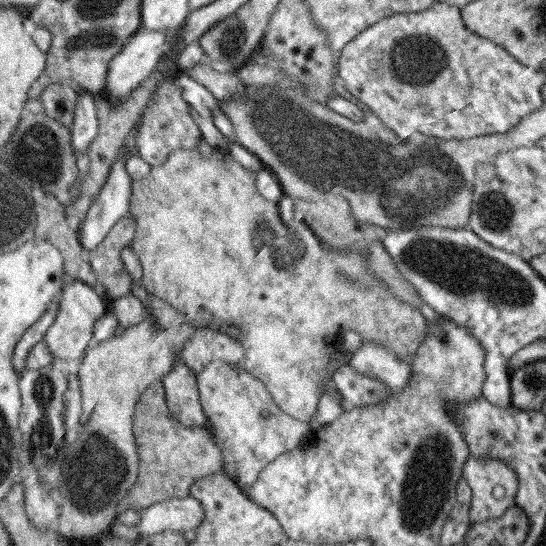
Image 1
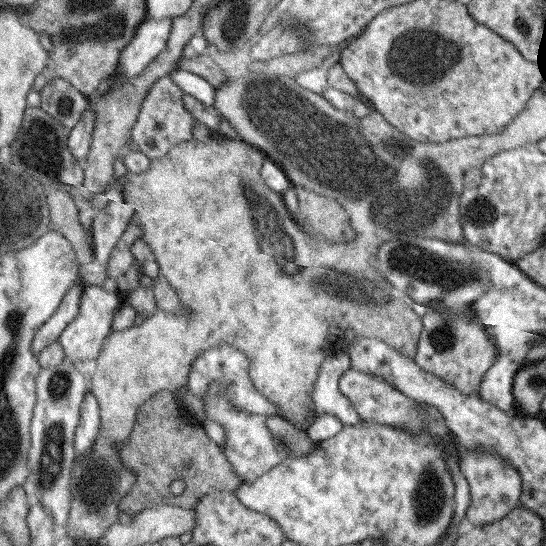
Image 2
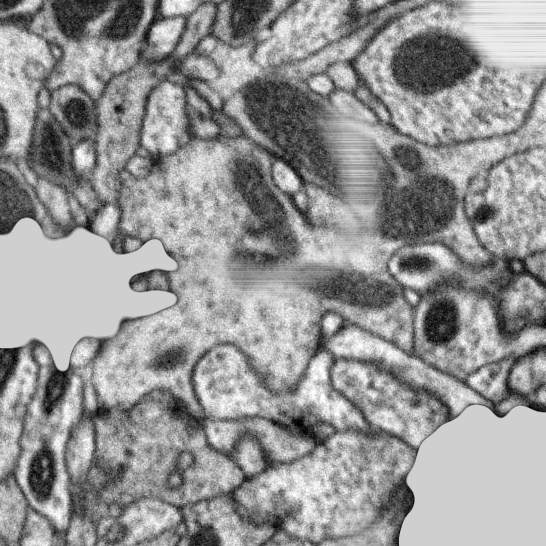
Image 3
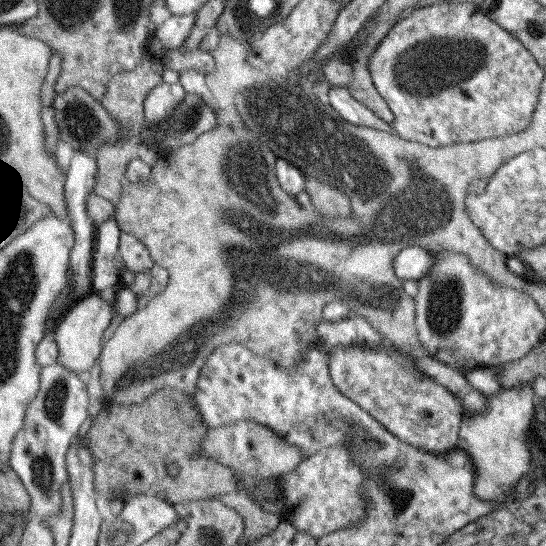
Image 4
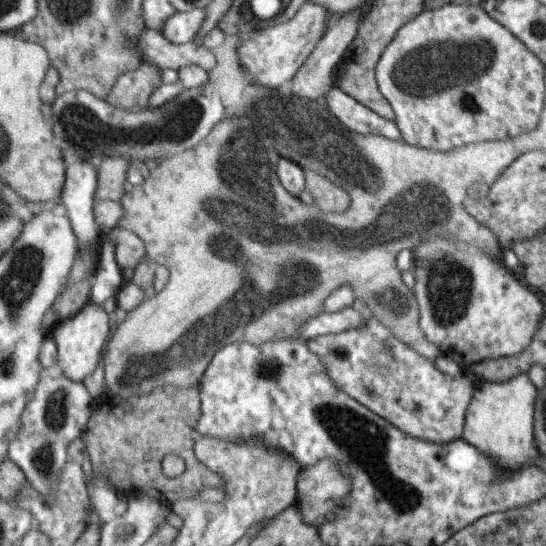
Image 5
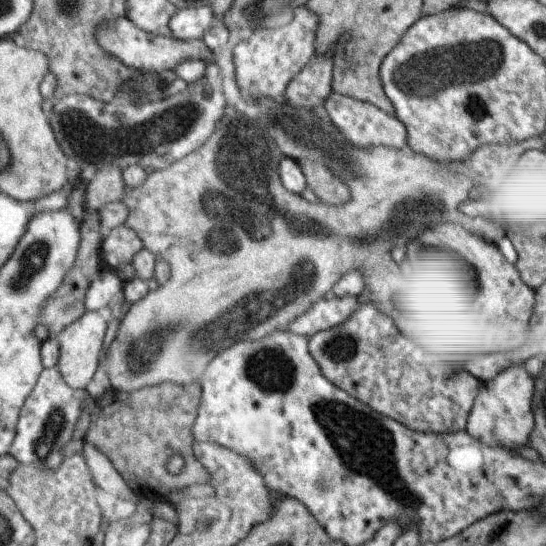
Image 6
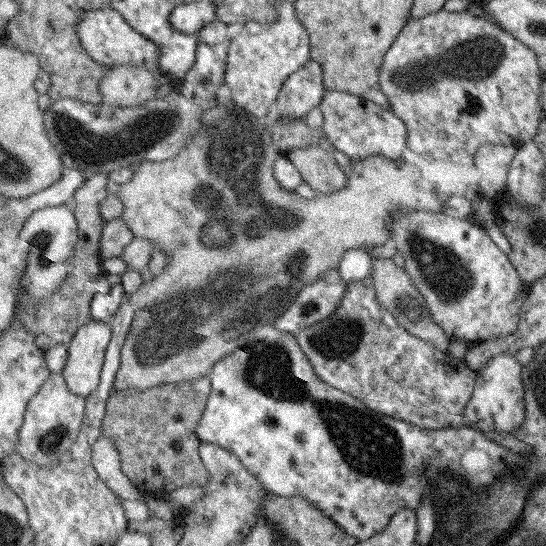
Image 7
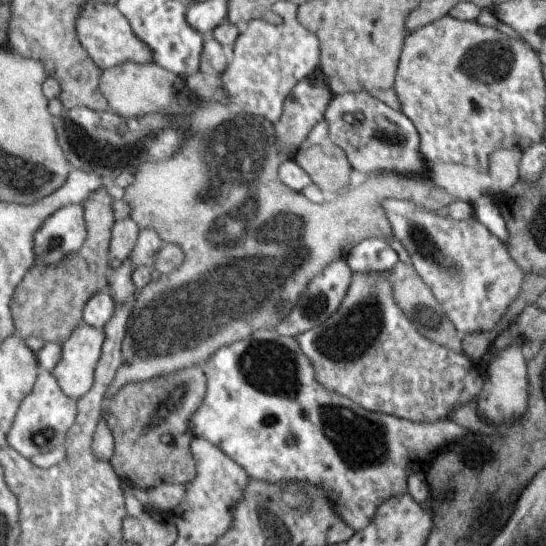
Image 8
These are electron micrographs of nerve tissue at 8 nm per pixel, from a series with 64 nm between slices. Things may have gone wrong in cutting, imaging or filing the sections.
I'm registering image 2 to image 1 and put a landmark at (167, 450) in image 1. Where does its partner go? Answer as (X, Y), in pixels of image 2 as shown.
(166, 457)

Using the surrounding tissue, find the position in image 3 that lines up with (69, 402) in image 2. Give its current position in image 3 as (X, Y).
(63, 400)

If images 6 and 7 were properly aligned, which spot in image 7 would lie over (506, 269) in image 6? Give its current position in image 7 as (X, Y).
(499, 266)

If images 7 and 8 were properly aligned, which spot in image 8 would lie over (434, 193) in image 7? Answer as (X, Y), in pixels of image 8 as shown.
(441, 196)

